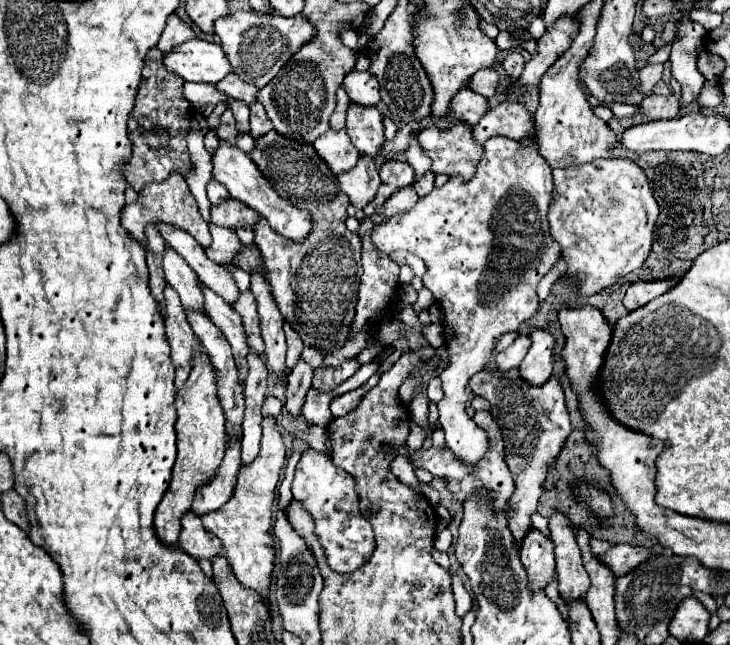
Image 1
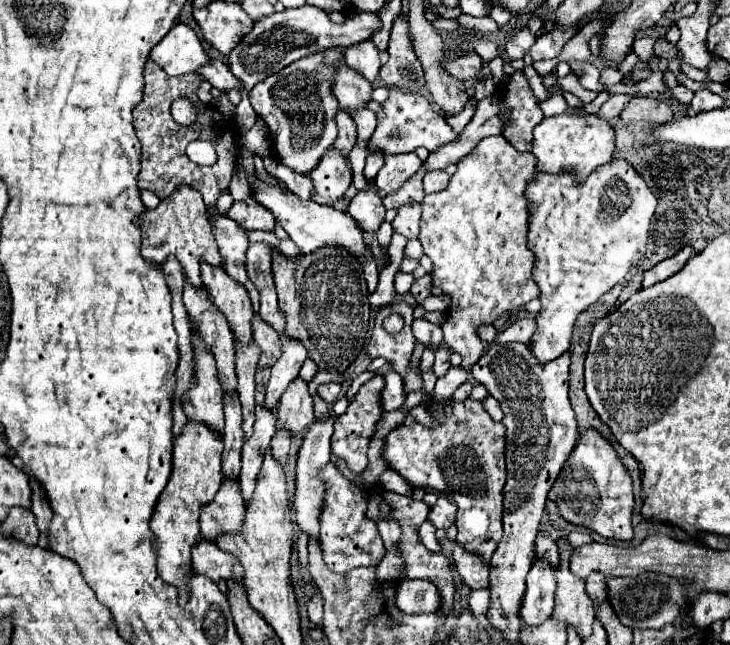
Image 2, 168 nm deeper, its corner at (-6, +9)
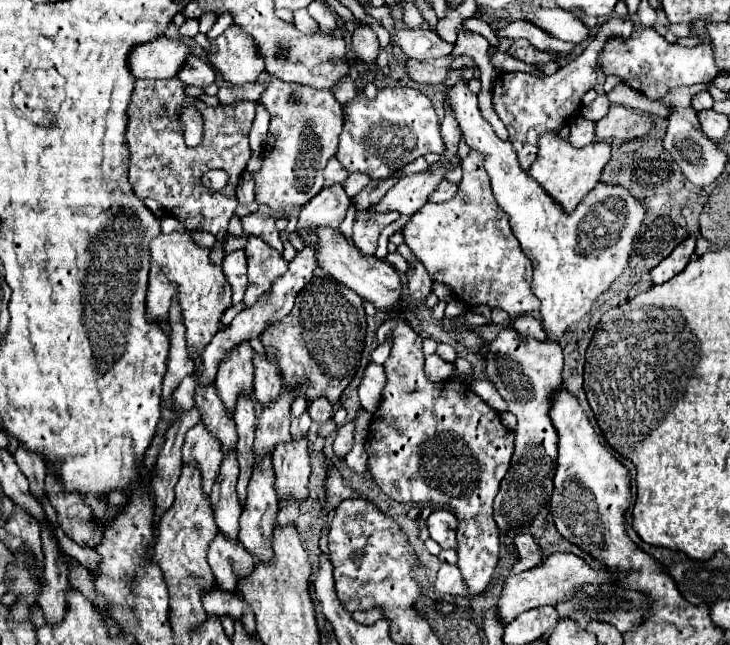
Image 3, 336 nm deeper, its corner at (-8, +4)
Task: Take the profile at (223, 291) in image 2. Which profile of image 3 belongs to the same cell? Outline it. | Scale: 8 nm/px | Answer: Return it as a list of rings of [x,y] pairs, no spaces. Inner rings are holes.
[[[241,342],[229,358],[219,366],[215,386],[217,392],[231,412],[235,410],[235,402],[239,394],[251,394],[253,392],[253,348],[249,342]]]

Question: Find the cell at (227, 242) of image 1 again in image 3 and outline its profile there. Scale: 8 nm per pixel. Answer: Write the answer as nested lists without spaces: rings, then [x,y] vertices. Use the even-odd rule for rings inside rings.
[[[235,250],[223,258],[223,274],[229,280],[233,288],[233,304],[243,302],[243,294],[247,290],[247,264],[245,264],[245,252]]]

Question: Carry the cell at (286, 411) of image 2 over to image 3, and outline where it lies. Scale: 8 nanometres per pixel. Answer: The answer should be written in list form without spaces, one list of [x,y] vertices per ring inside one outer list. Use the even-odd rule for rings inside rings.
[[[289,440],[273,450],[273,466],[275,466],[275,492],[279,498],[285,494],[295,496],[299,502],[307,498],[307,480],[311,474],[309,468],[309,440]]]

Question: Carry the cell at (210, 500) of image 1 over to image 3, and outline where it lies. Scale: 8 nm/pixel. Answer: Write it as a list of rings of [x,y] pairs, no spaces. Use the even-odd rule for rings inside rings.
[[[217,534],[207,550],[207,562],[215,574],[215,582],[225,590],[237,590],[237,580],[253,570],[255,558],[239,544]]]

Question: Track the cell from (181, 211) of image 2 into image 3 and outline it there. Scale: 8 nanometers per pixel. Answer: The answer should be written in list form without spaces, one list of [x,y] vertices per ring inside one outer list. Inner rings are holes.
[[[185,230],[185,232],[171,232],[167,234],[159,234],[157,238],[153,238],[151,242],[151,270],[149,270],[149,292],[147,292],[147,312],[149,318],[159,318],[161,322],[167,322],[167,312],[171,308],[171,298],[173,298],[173,282],[179,284],[179,304],[183,310],[183,322],[187,326],[187,346],[189,350],[197,348],[203,350],[205,342],[209,342],[209,338],[213,338],[213,334],[217,334],[219,330],[219,320],[223,316],[223,312],[231,306],[231,290],[229,290],[229,282],[221,270],[221,266],[213,266],[211,258],[209,258],[209,250],[205,246],[199,246],[195,242],[195,232],[199,230]]]

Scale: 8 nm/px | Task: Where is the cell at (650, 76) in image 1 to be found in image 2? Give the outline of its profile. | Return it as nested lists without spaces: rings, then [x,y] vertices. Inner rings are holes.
[[[611,95],[611,97],[601,105],[601,109],[597,111],[597,117],[603,119],[603,121],[609,121],[609,119],[619,117],[619,113],[623,111],[623,107],[627,105],[629,99],[631,99],[629,95]]]

